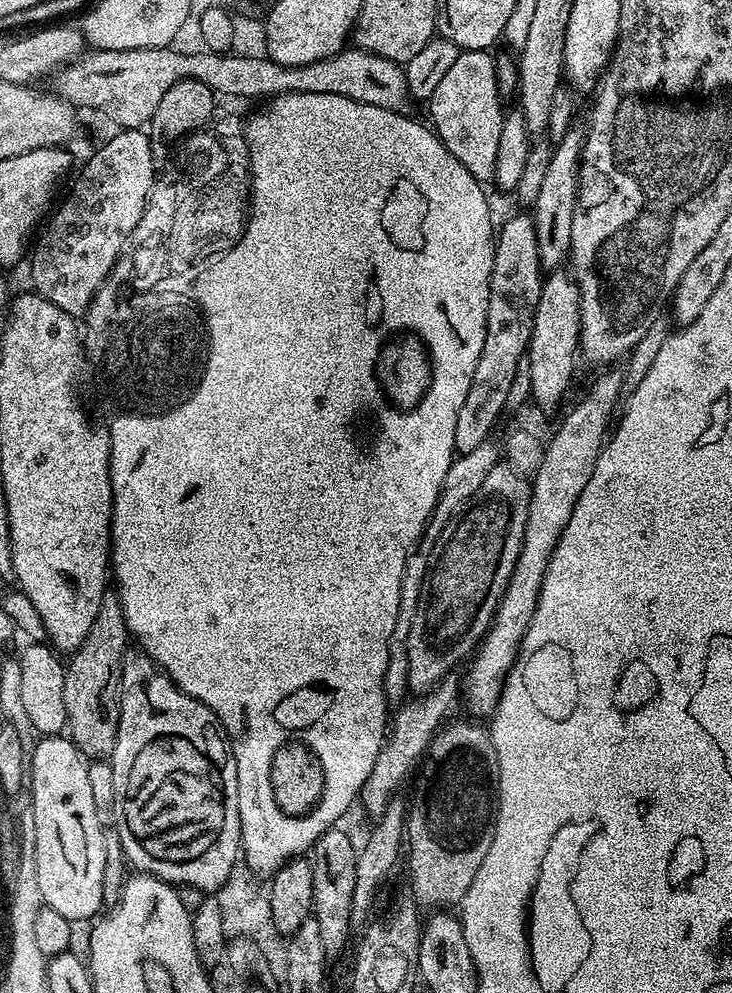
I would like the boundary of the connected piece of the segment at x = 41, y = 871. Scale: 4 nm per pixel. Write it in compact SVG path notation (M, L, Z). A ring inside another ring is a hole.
M61 734L45 736L31 745L30 771L33 776L31 799L34 810L34 830L38 830L38 854L36 855L38 890L42 890L44 904L58 910L62 918L73 922L88 919L91 921L105 907L106 846L102 846L102 826L98 826L98 814L94 810L88 764L71 739Z

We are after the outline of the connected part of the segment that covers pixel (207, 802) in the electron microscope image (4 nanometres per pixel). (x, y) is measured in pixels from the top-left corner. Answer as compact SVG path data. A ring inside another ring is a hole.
M143 650L125 651L124 665L122 666L122 682L120 683L120 713L118 714L118 738L114 742L114 750L110 757L110 763L112 766L112 773L114 774L114 818L116 819L116 825L118 826L118 838L122 838L122 850L124 851L124 859L129 865L132 864L137 873L147 874L150 876L156 876L160 880L165 880L166 883L173 886L181 886L185 889L198 888L201 893L212 894L220 889L220 887L230 878L231 870L238 863L238 857L241 855L242 849L240 847L240 815L238 814L238 774L236 773L236 760L232 757L232 750L229 741L226 739L223 726L220 724L220 720L214 714L214 710L210 710L210 706L203 704L201 700L195 700L187 696L173 680L168 677L164 672L164 669Z

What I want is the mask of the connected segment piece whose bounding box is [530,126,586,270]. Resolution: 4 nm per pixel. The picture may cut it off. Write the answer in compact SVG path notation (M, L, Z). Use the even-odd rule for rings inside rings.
M574 126L566 138L554 146L538 198L530 207L530 215L536 222L540 267L544 270L559 269L563 265L560 263L563 260L565 263L572 251L570 230L574 226L574 206L580 198L580 155L584 149L585 135L583 127Z

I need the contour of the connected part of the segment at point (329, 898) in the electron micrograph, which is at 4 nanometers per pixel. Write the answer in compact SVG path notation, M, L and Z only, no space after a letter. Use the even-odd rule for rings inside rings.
M339 828L328 829L315 841L310 850L313 873L312 913L318 922L322 946L327 957L340 953L352 926L352 908L355 879L357 878L357 847L351 838Z

